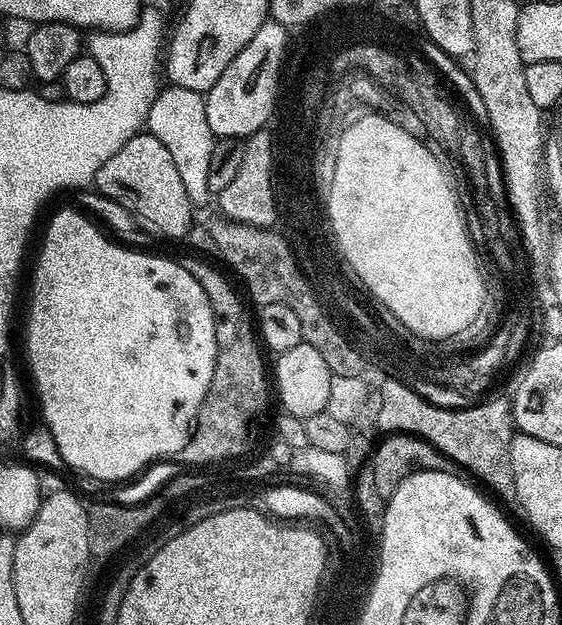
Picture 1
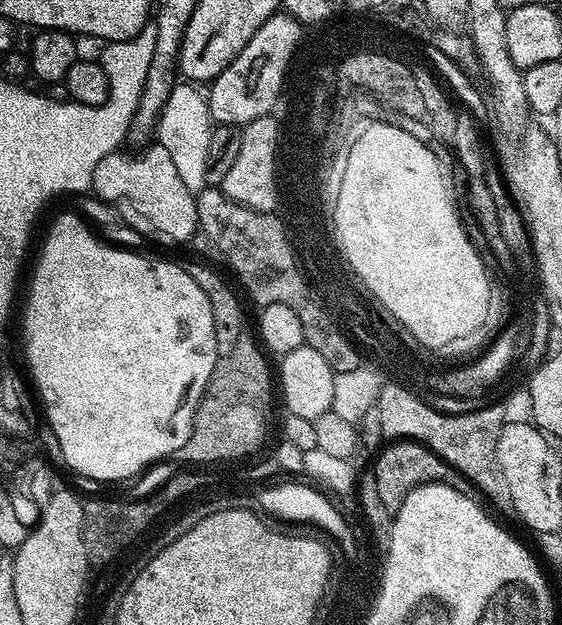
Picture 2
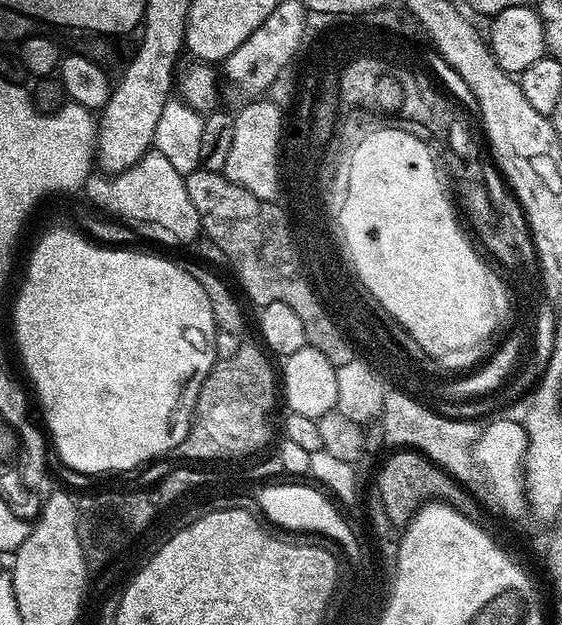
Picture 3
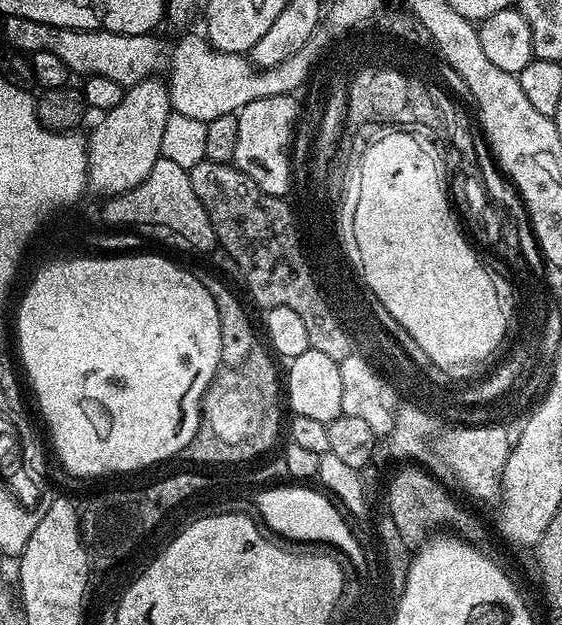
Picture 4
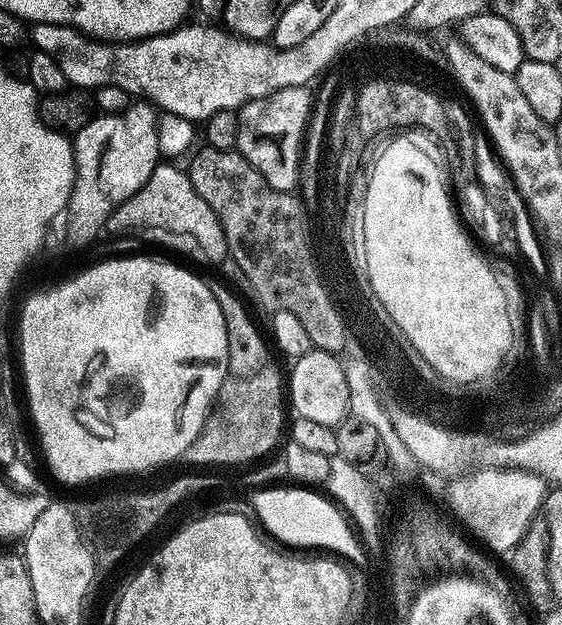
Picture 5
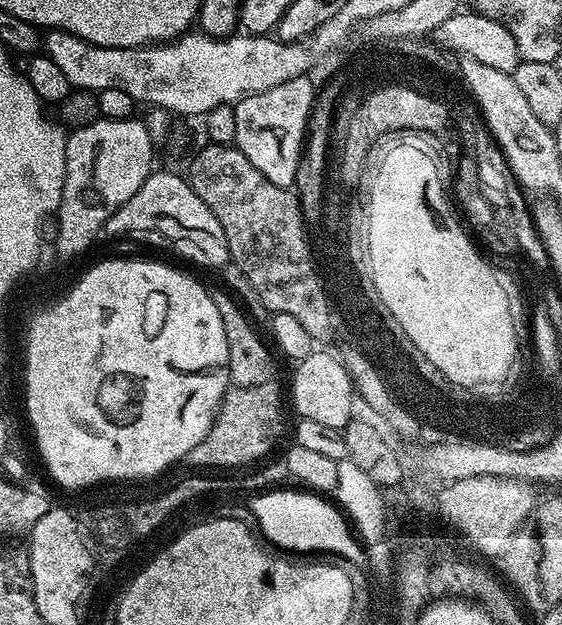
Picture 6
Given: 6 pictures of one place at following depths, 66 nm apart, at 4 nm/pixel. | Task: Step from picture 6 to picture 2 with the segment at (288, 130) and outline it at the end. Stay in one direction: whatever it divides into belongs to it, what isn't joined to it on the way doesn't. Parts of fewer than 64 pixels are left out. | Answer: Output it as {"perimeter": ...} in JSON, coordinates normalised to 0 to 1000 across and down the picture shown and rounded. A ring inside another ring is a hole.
{"perimeter":[[[484,182],[459,189],[452,195],[432,200],[427,213],[431,240],[423,240],[423,253],[416,266],[402,277],[402,285],[388,298],[416,323],[461,339],[489,341],[493,338],[495,293],[491,288],[491,256],[495,238],[502,230],[502,198]]]}

